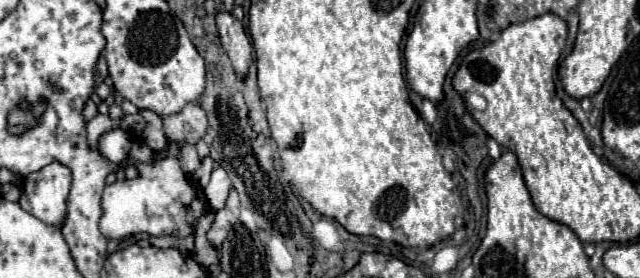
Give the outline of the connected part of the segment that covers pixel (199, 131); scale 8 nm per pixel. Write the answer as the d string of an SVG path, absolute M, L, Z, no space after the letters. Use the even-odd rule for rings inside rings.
M187 103L179 115L163 117L163 129L169 141L193 145L207 133L207 115L197 103Z

